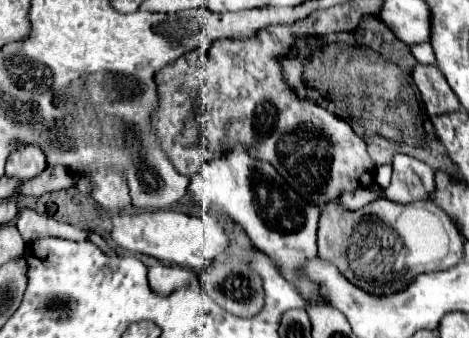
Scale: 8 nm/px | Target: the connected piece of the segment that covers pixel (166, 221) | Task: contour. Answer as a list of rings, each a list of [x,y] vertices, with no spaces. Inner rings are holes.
[[[172,209],[140,211],[136,215],[114,215],[110,239],[128,251],[150,255],[162,263],[174,263],[190,269],[204,269],[216,257],[220,257],[230,243],[226,229],[216,217],[208,213],[186,215]]]

